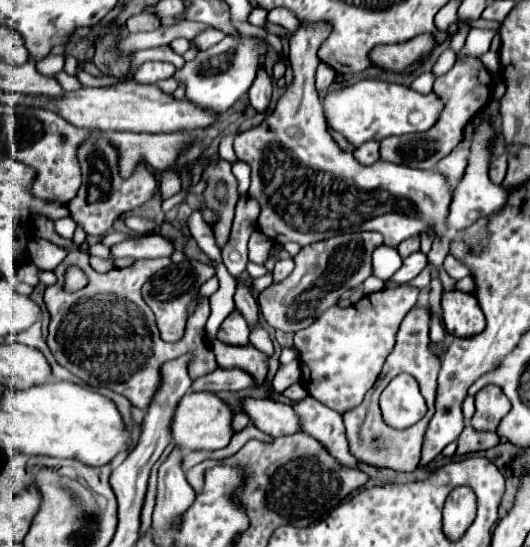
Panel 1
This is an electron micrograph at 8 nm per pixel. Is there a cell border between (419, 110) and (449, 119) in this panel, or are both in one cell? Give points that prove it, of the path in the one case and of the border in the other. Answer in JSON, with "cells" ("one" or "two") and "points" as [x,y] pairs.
{"cells":"two","points":[[390,137],[425,132],[431,130],[432,126],[436,125],[441,111],[445,108],[445,98],[438,96],[436,91],[433,91]]}

